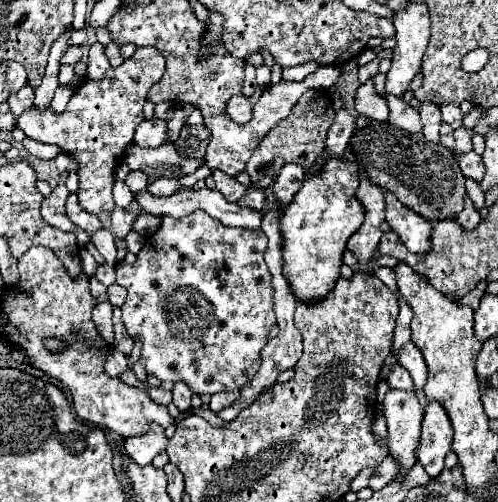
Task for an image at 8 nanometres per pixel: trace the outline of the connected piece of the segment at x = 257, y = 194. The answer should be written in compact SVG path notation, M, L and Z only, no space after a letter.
M249 187L247 193L239 199L239 205L241 207L255 207L255 209L263 209L263 203L265 203L265 189L253 189Z

